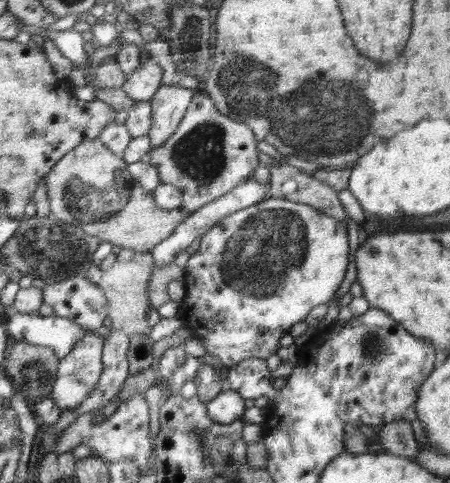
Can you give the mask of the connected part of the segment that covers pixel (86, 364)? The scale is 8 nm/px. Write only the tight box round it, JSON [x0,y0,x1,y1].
[52,329,104,411]

